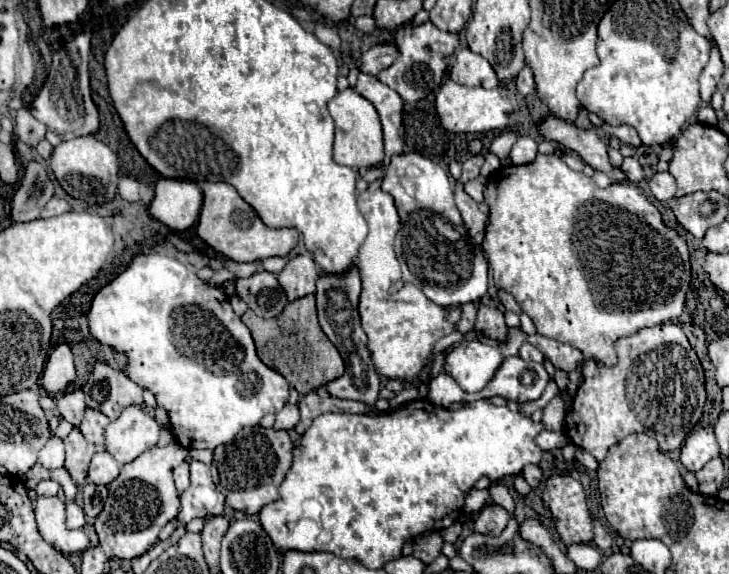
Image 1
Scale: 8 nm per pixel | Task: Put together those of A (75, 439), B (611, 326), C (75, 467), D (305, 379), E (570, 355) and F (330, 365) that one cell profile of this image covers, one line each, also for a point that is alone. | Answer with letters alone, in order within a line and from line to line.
A C
B
D F
E

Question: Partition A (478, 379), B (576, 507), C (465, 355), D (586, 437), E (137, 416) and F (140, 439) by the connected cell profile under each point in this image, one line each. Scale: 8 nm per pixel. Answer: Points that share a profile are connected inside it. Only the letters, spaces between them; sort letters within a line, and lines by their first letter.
A C
B
D
E F

